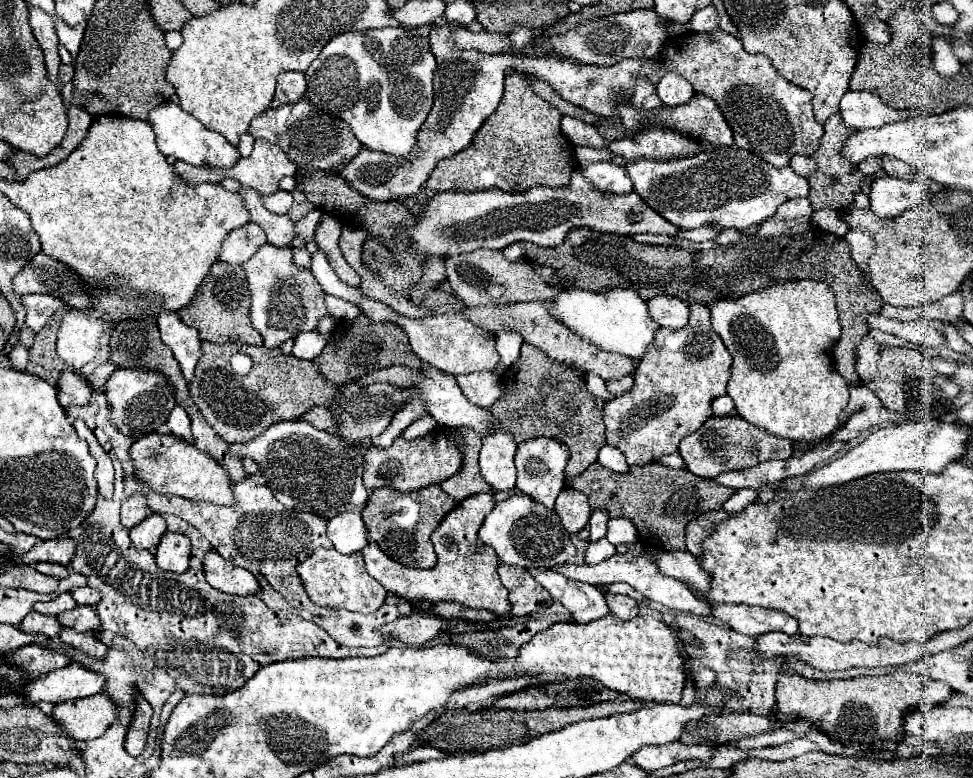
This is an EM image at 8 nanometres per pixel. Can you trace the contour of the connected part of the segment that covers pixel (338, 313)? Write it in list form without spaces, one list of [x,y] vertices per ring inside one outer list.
[[[326,296],[326,304],[328,304],[328,310],[330,314],[336,318],[336,320],[342,320],[342,318],[356,318],[360,314],[360,308],[356,304],[350,304],[346,300],[340,300],[336,296]]]

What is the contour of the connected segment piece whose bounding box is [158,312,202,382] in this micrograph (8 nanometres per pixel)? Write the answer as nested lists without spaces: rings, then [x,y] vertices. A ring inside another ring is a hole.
[[[164,312],[158,316],[158,330],[162,342],[174,352],[184,378],[190,382],[194,378],[194,368],[200,360],[200,336],[196,328],[186,326],[176,312]]]

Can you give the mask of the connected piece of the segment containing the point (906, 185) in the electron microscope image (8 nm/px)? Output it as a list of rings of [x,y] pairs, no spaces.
[[[880,178],[870,186],[870,208],[882,220],[900,216],[906,208],[928,200],[926,188],[918,182],[906,182],[900,178]]]

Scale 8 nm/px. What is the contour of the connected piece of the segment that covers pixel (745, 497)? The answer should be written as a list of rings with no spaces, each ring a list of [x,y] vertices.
[[[746,488],[746,490],[738,490],[730,500],[724,502],[724,510],[726,510],[728,514],[744,512],[744,510],[746,510],[750,504],[754,504],[756,500],[762,502],[762,500],[760,500],[760,492],[762,492],[762,488],[757,490],[748,490],[748,488]]]

